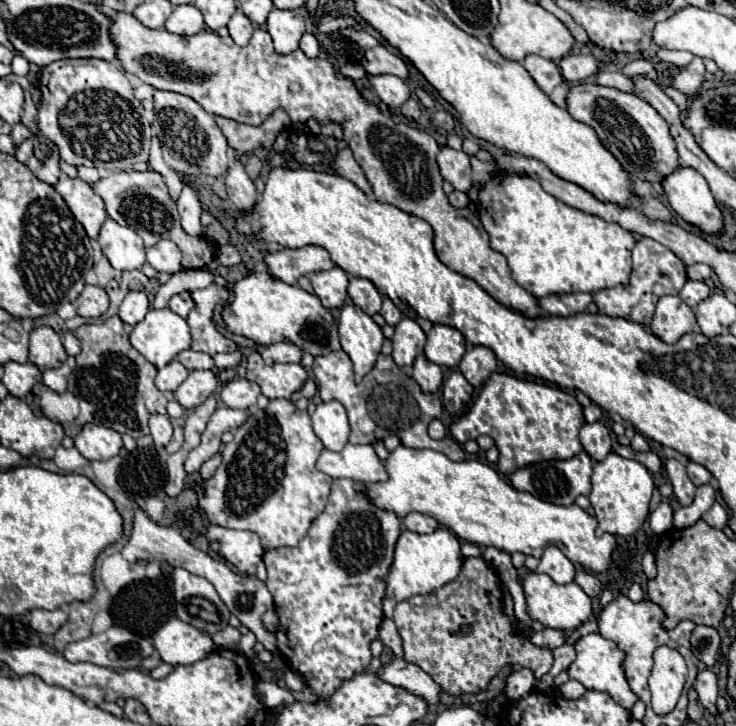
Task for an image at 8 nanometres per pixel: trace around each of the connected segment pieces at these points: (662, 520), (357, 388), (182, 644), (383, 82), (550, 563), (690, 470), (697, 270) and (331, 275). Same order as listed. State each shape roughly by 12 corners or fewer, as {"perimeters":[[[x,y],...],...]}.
{"perimeters":[[[661,503],[649,515],[649,527],[655,535],[673,529],[673,509]],[[342,349],[315,357],[319,397],[345,405],[349,443],[375,443],[363,383]],[[177,617],[153,641],[171,665],[195,663],[215,649],[209,633]],[[367,75],[379,99],[399,109],[411,95],[395,75]],[[547,547],[537,573],[571,583],[573,563],[557,547]],[[689,461],[687,475],[697,487],[711,481],[703,465]],[[703,263],[687,267],[687,277],[707,281],[711,267]],[[341,267],[309,275],[315,295],[327,309],[347,297]]]}

